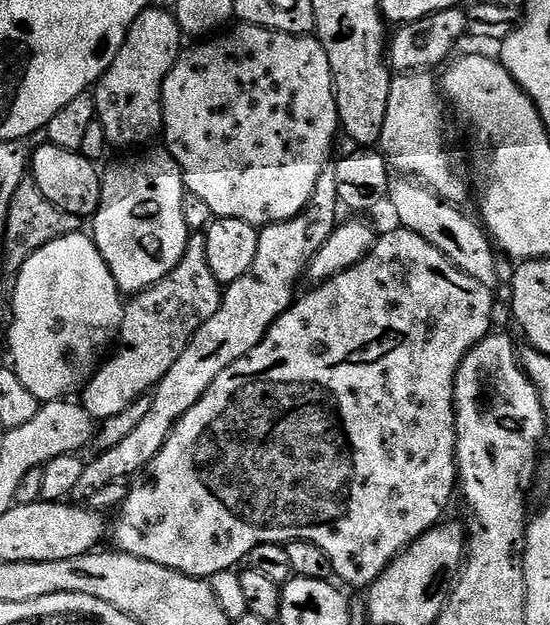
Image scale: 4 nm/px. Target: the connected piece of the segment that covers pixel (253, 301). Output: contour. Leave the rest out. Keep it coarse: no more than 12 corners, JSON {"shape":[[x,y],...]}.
{"shape":[[335,169],[303,214],[259,230],[153,390],[151,411],[87,464],[92,496],[141,474],[220,371],[261,343],[340,219]]}

